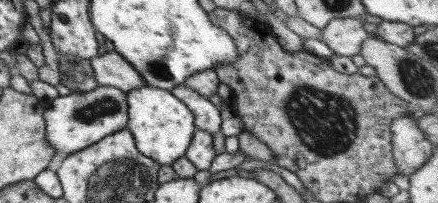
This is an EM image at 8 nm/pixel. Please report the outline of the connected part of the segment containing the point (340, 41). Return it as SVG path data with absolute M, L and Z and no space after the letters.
M362 17L333 18L331 21L325 23L325 27L321 29L322 42L334 52L334 55L352 57L359 54L362 41L369 36L362 27L364 23L365 21Z

